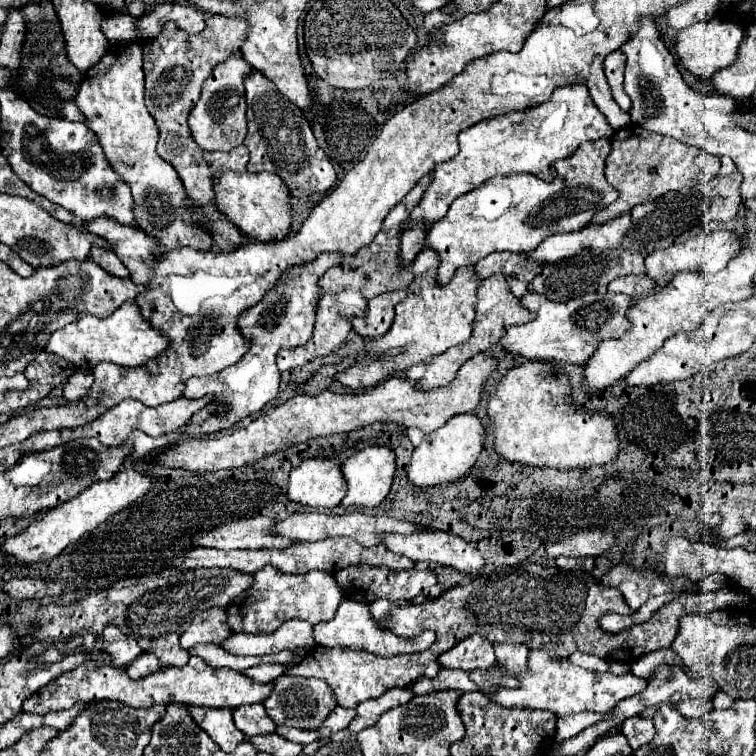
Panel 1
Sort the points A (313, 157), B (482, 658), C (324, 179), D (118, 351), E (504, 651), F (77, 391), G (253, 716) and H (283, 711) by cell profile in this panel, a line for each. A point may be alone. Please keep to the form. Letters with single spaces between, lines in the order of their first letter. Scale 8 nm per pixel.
A C
B
D
E
F
G
H

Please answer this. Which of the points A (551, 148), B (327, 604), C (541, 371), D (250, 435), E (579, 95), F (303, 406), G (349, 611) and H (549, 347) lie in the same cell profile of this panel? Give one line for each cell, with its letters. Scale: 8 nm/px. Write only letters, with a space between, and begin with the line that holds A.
A E
B
C
D F
G
H

